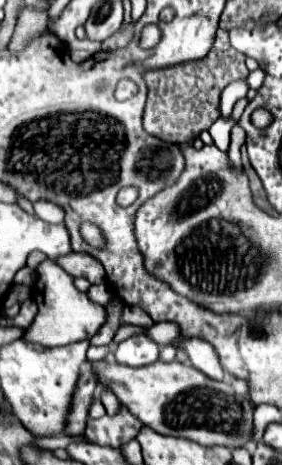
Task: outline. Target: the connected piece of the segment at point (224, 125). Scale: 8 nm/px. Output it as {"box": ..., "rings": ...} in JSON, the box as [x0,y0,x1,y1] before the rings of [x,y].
{"box":[208,117,232,151],"rings":[[[226,117],[226,119],[218,119],[208,131],[210,131],[210,135],[212,135],[212,139],[214,139],[214,145],[220,149],[220,151],[226,151],[228,149],[228,145],[230,145],[230,129],[232,129],[232,121],[230,121],[230,117]]]}

